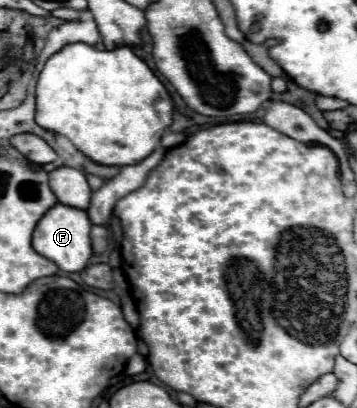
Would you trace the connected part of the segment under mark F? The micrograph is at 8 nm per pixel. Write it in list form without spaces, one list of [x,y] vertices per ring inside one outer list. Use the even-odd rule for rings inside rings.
[[[58,203],[40,219],[38,227],[34,229],[32,245],[40,255],[54,261],[62,271],[76,273],[76,271],[82,271],[92,257],[90,227],[92,227],[92,223],[90,223],[86,211],[80,211],[80,209],[66,207],[66,205]]]

